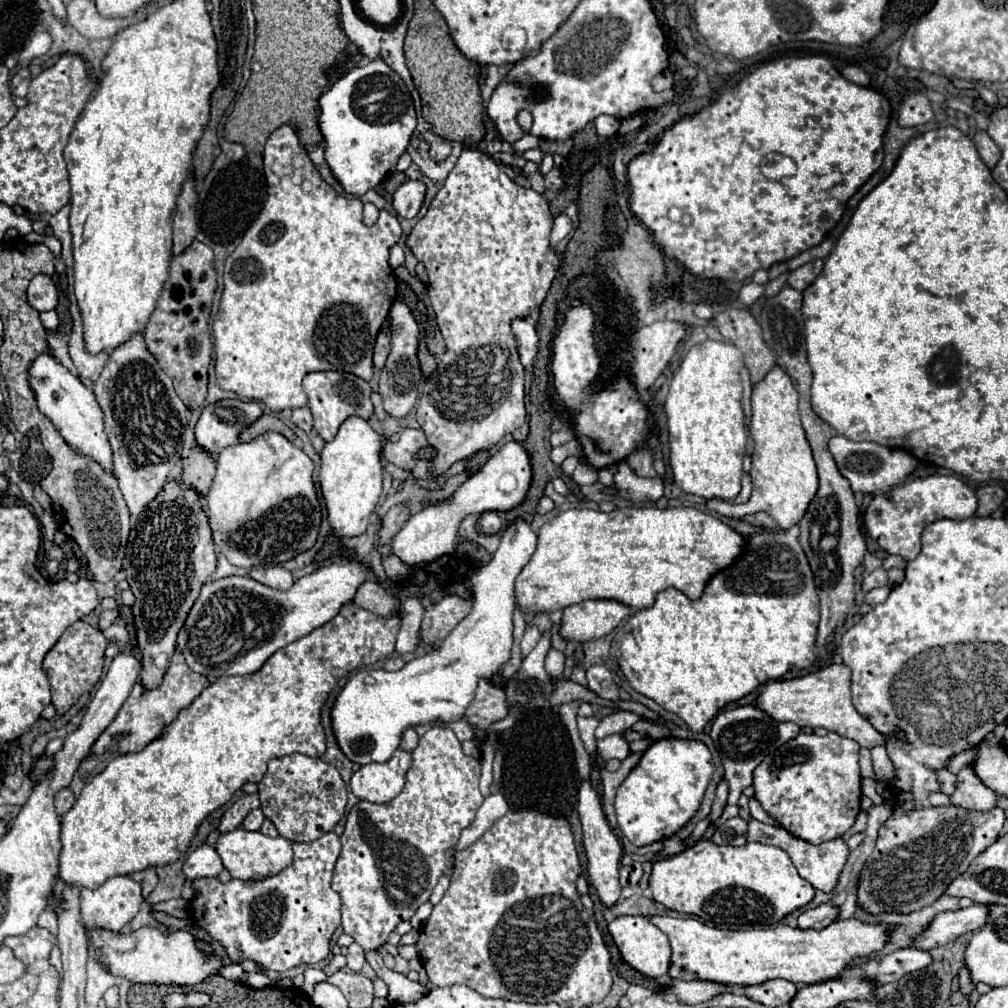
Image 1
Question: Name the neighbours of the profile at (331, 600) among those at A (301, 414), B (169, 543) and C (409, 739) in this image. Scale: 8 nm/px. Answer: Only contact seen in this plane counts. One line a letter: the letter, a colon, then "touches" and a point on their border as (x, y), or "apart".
A: apart
B: touches (188, 613)
C: apart

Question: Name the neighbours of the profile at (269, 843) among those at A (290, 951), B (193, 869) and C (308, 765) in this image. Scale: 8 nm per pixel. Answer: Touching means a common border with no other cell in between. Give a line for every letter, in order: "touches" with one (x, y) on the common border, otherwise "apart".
A: touches (270, 875)
B: touches (219, 857)
C: touches (286, 837)

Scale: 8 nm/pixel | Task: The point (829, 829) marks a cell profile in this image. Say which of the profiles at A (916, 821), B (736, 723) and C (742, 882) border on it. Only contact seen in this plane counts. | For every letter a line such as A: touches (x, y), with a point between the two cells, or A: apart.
A: apart
B: touches (770, 753)
C: apart

